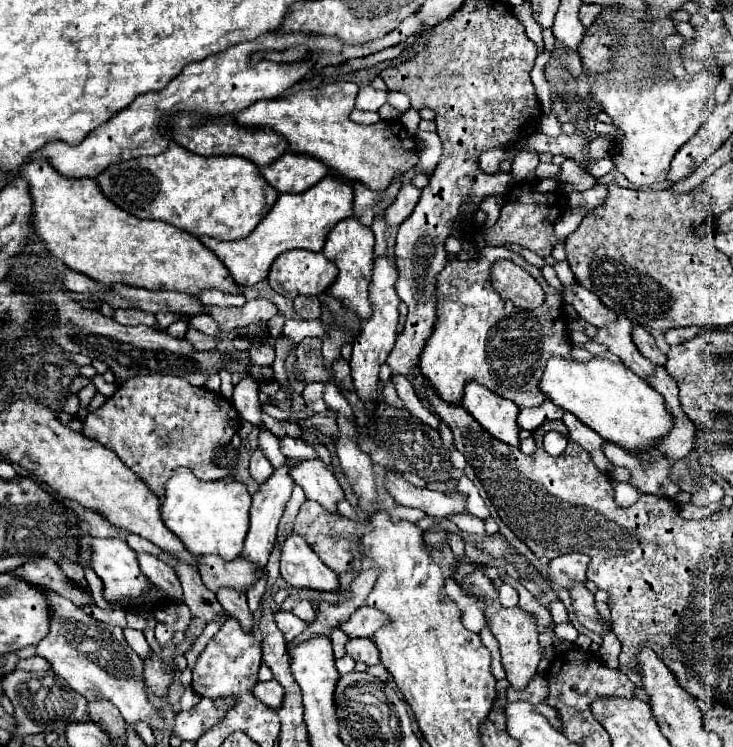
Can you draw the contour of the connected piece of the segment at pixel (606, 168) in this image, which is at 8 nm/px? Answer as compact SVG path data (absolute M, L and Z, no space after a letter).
M606 156L606 158L602 158L602 160L592 160L592 162L590 162L590 174L592 174L594 178L600 178L600 176L608 174L608 172L614 170L614 168L616 168L616 164L614 164L612 156Z

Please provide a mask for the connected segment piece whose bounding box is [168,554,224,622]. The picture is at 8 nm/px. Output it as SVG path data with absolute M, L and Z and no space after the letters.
M168 554L174 562L174 570L178 574L178 580L182 584L182 590L184 590L184 604L192 610L194 616L210 622L214 620L216 616L220 616L224 610L222 606L218 604L216 600L216 594L206 590L206 586L202 586L202 580L200 580L200 574L198 574L198 568L194 568L192 564L186 564L182 560L178 560L176 556Z

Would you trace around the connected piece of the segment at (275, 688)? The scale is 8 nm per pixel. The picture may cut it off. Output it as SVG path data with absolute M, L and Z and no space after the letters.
M276 680L270 682L256 682L252 694L266 706L278 708L282 704L282 686Z

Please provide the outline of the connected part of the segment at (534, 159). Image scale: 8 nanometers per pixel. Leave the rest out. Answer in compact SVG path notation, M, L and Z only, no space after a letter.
M520 150L520 152L514 156L510 174L514 176L514 180L524 180L526 176L534 174L538 162L540 162L540 160L538 160L538 154L528 152L528 150Z

